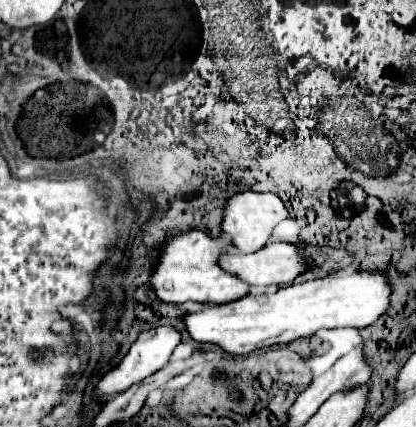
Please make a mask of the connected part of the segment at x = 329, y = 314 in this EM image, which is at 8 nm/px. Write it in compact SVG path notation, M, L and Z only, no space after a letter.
M351 273L331 281L305 281L281 287L277 293L247 293L241 301L223 305L205 303L199 311L181 317L185 331L197 343L221 347L229 355L249 355L253 351L291 343L299 337L335 327L367 327L389 307L389 283L385 273Z

